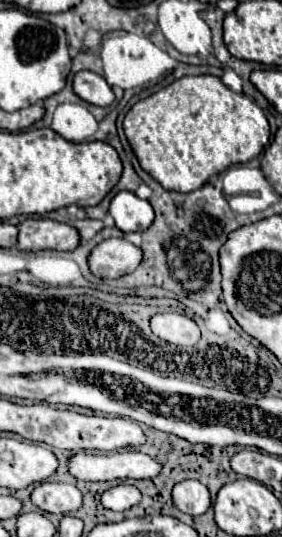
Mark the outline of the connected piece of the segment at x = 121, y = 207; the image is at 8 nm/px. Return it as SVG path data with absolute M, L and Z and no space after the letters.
M119 191L111 199L109 215L115 219L115 227L121 231L145 231L153 219L153 207L149 201L139 199L131 191Z

